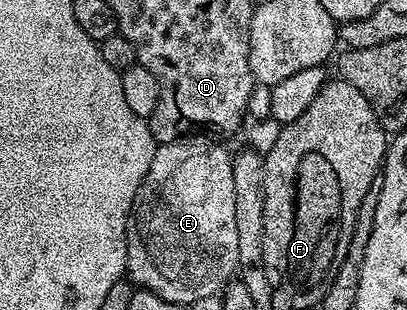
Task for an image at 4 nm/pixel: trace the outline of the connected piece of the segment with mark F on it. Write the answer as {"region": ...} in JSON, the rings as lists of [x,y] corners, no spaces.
{"region":[[[327,80],[305,112],[280,129],[277,140],[265,151],[263,160],[263,270],[272,283],[319,281],[322,283],[332,273],[341,247],[345,240],[350,239],[351,232],[355,229],[355,217],[359,214],[359,206],[365,200],[365,196],[372,193],[373,187],[380,177],[388,145],[389,135],[377,120],[373,108],[369,108],[369,100],[365,100],[365,96],[361,96],[361,92],[357,92],[357,88],[353,88],[353,84],[342,80],[336,80],[336,82]]]}

